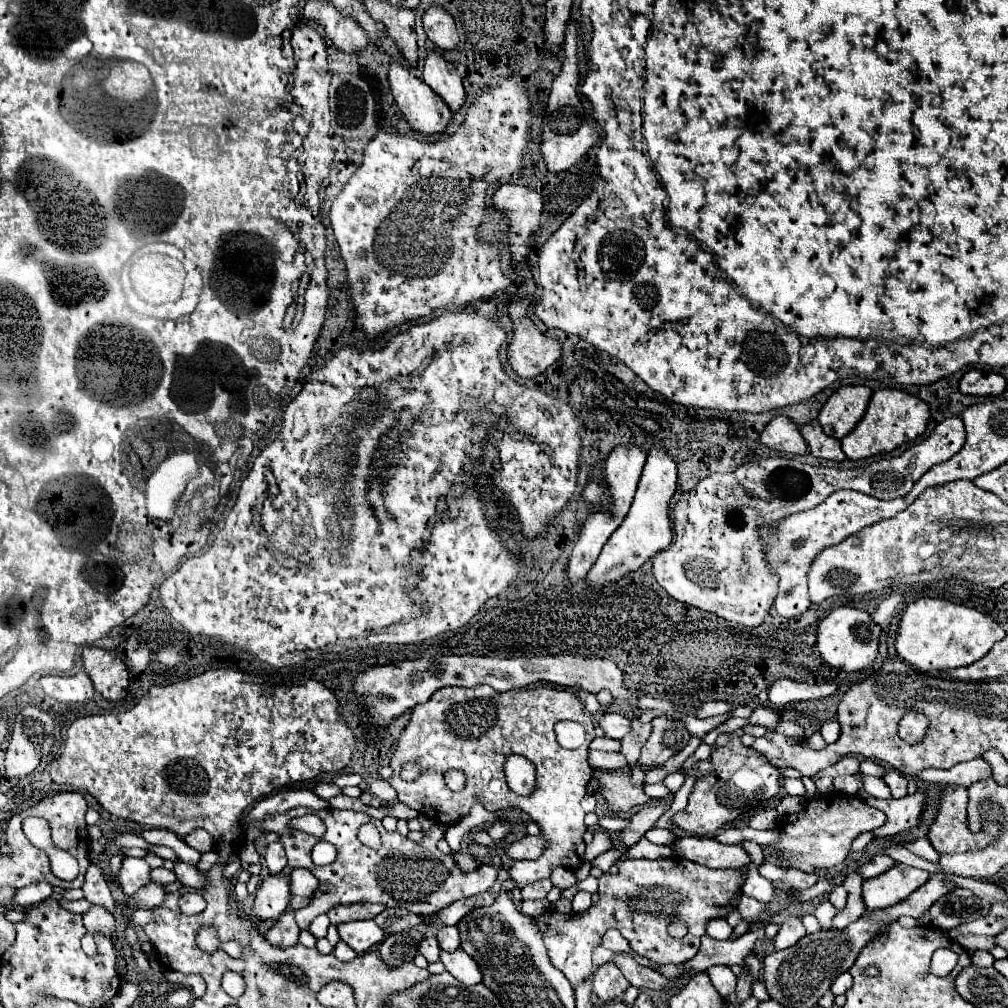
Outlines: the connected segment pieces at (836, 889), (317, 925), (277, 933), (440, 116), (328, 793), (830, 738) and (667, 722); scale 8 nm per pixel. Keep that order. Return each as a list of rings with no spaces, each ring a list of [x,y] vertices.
[[[834,885],[834,887],[832,887],[832,891],[830,891],[830,895],[828,895],[828,901],[830,901],[838,911],[844,907],[844,903],[846,903],[846,893],[844,893],[842,885]]]
[[[320,915],[320,917],[316,917],[316,919],[310,923],[308,931],[310,931],[316,939],[320,939],[320,937],[326,937],[328,927],[330,927],[330,919],[328,919],[326,915]]]
[[[286,911],[268,929],[266,939],[272,945],[276,945],[276,947],[290,947],[290,945],[296,945],[298,943],[298,933],[300,933],[300,927],[294,921],[294,913],[292,911]]]
[[[398,63],[390,67],[390,87],[402,115],[410,127],[422,135],[444,133],[452,123],[448,105],[420,79],[412,77],[408,69]]]
[[[320,783],[318,787],[316,787],[316,793],[322,797],[322,799],[332,799],[334,795],[340,795],[342,793],[342,789],[338,787],[338,785],[334,785],[334,783]]]
[[[826,721],[822,725],[820,733],[822,733],[822,737],[827,744],[834,743],[840,735],[840,725],[837,721]]]
[[[666,715],[654,717],[652,733],[650,733],[646,745],[642,747],[640,761],[642,763],[650,763],[650,761],[664,763],[672,755],[682,751],[686,747],[688,739],[690,739],[690,733],[680,719],[672,719]]]

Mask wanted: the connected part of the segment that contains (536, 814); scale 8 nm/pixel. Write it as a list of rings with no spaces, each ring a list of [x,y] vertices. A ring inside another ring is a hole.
[[[488,685],[472,689],[442,687],[426,703],[412,709],[410,723],[406,725],[394,755],[390,759],[393,775],[388,779],[398,791],[398,801],[432,817],[440,823],[456,823],[466,817],[474,803],[484,805],[488,811],[518,807],[530,815],[540,827],[540,835],[548,841],[544,855],[534,861],[516,861],[508,870],[516,887],[530,885],[538,879],[550,877],[556,865],[578,869],[584,861],[584,809],[580,807],[586,795],[586,783],[592,777],[588,765],[588,743],[596,737],[592,717],[584,711],[580,699],[572,691],[558,691],[552,687],[524,687],[516,691],[498,693]],[[562,719],[578,721],[586,727],[588,737],[580,749],[562,749],[554,735],[554,725]],[[510,755],[524,755],[536,765],[536,791],[530,797],[520,797],[508,789],[504,777],[504,761]],[[416,761],[422,769],[414,783],[400,779],[402,763]],[[446,769],[462,769],[468,783],[461,792],[453,792],[444,783]]]

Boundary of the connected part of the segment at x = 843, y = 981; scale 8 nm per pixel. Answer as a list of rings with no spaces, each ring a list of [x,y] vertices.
[[[846,971],[842,973],[834,983],[832,983],[832,993],[834,995],[844,995],[852,987],[852,975]]]

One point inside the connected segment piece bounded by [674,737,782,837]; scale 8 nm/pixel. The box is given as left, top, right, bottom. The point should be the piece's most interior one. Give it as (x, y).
(742, 778)

